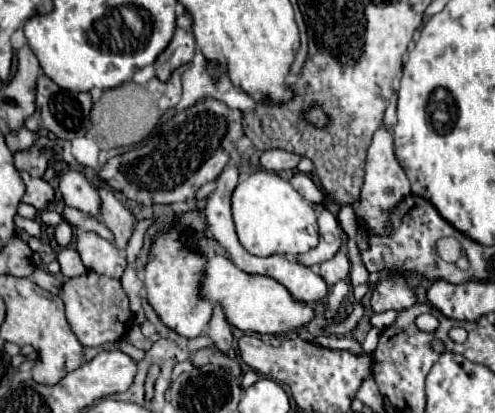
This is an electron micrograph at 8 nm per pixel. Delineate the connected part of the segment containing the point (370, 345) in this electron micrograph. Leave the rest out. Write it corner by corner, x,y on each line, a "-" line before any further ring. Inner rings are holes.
372,327
370,329
362,344
362,347
366,353
371,354
376,349
380,334
381,331
378,328

